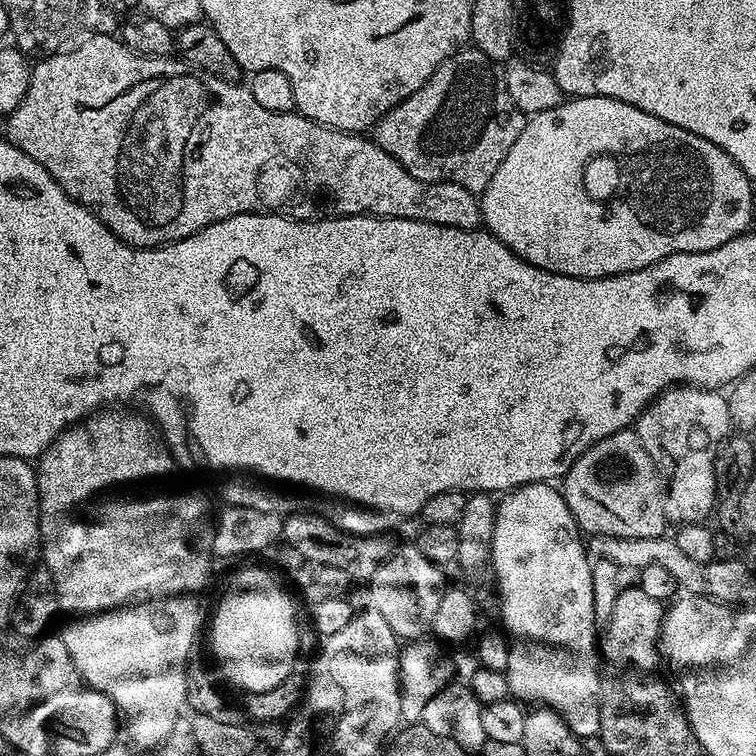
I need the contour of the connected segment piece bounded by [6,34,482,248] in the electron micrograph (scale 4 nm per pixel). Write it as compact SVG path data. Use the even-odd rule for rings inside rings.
M101 34L90 38L78 45L76 50L60 52L57 56L45 56L32 69L32 77L30 78L30 86L26 90L26 98L7 117L7 139L11 140L14 147L18 150L22 150L30 158L34 158L34 162L38 162L38 166L45 168L56 179L58 186L62 186L62 190L66 190L66 194L70 194L70 198L74 198L79 204L86 206L119 240L125 240L126 243L134 248L159 248L161 244L172 244L175 240L186 238L190 234L194 234L198 230L218 222L220 216L227 216L232 212L241 214L246 214L247 212L279 214L281 216L289 216L291 220L323 220L333 216L383 216L384 218L406 218L407 220L417 220L418 222L430 222L438 226L461 228L467 232L481 227L480 202L477 193L450 182L442 182L441 184L438 182L422 182L418 178L411 176L394 158L390 158L390 154L386 154L386 150L379 148L375 139L369 138L364 134L339 132L336 128L327 128L324 124L306 119L306 117L301 116L295 110L291 112L266 110L263 106L258 106L258 102L254 102L254 94L250 94L250 90L243 83L211 76L206 74L206 70L192 72L192 69L184 68L187 62L183 58L144 56L142 53L132 51L124 41L112 34ZM206 98L208 98L208 104L222 104L222 112L224 112L222 116L226 116L228 122L230 122L228 124L228 130L232 134L232 138L228 142L230 148L226 148L222 152L232 154L232 158L220 158L220 160L214 158L214 160L210 160L210 164L212 164L210 170L212 172L206 174L206 194L204 192L196 192L196 194L186 192L186 202L184 202L184 208L178 210L176 222L174 224L158 222L156 216L150 216L150 194L152 192L146 188L146 184L148 184L146 178L150 178L150 174L154 174L150 170L154 170L154 164L158 160L154 156L176 156L176 154L180 154L180 144L184 144L184 136L188 134L188 128L192 124L190 112L194 110L192 114L196 114L196 110L200 108L200 102L202 102L202 108L206 108Z

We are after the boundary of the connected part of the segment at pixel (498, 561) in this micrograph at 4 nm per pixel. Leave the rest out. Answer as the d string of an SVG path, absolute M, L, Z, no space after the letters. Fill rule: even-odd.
M548 482L521 484L499 497L491 568L500 595L502 631L508 638L509 693L521 702L554 710L575 736L599 737L602 657L594 614L592 560L559 487Z

